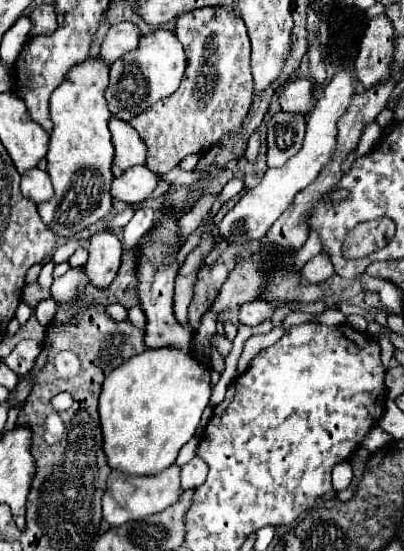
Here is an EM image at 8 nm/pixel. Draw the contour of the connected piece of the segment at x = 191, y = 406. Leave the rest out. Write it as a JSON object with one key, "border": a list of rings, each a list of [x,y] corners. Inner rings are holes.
{"border":[[[179,347],[147,349],[141,355],[121,363],[103,383],[99,397],[99,415],[103,429],[103,451],[111,469],[127,475],[155,475],[167,469],[179,455],[179,449],[195,435],[203,409],[211,395],[211,367],[199,361],[191,351]]]}

